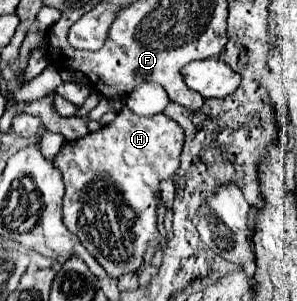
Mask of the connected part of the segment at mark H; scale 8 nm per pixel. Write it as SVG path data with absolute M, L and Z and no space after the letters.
M123 106L117 118L97 132L67 142L57 154L57 168L65 180L63 198L63 222L71 234L75 234L85 250L103 266L103 270L117 278L123 272L135 272L139 262L131 258L143 258L147 242L159 240L157 232L157 200L155 192L163 178L173 178L179 168L179 156L183 148L183 130L165 114L137 116Z

